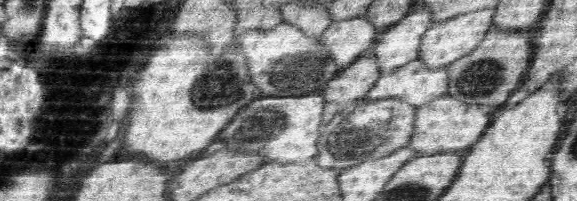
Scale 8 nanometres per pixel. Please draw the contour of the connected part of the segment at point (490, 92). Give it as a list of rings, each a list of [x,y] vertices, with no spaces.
[[[500,26],[489,29],[477,48],[446,67],[447,94],[465,104],[481,104],[486,108],[503,104],[517,90],[529,68],[533,33],[515,32]]]

